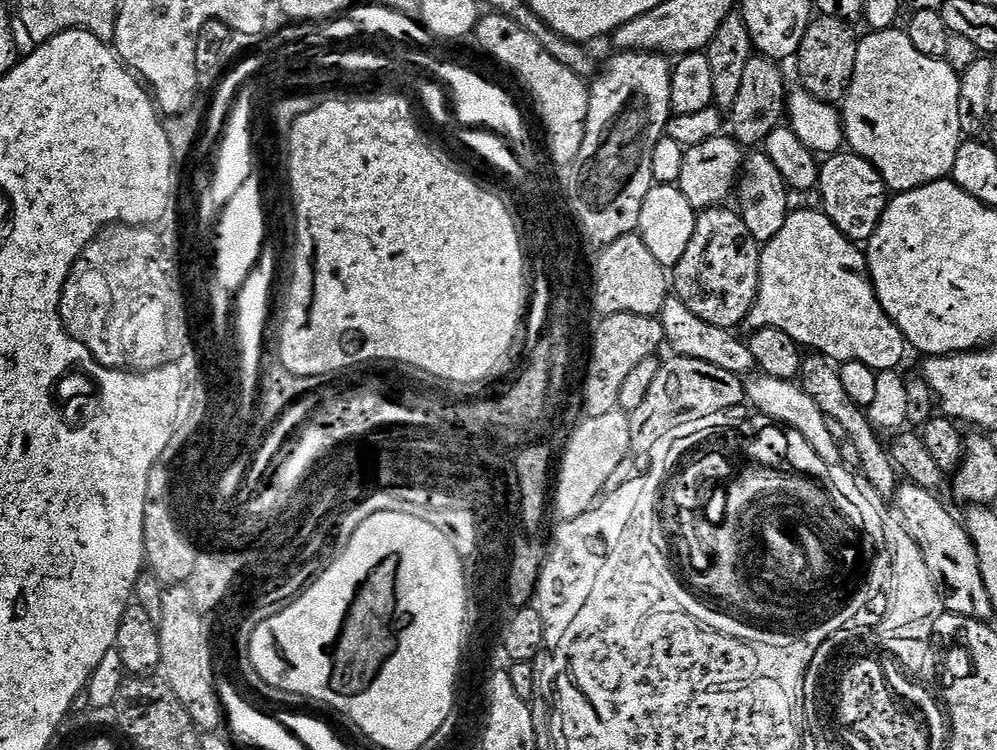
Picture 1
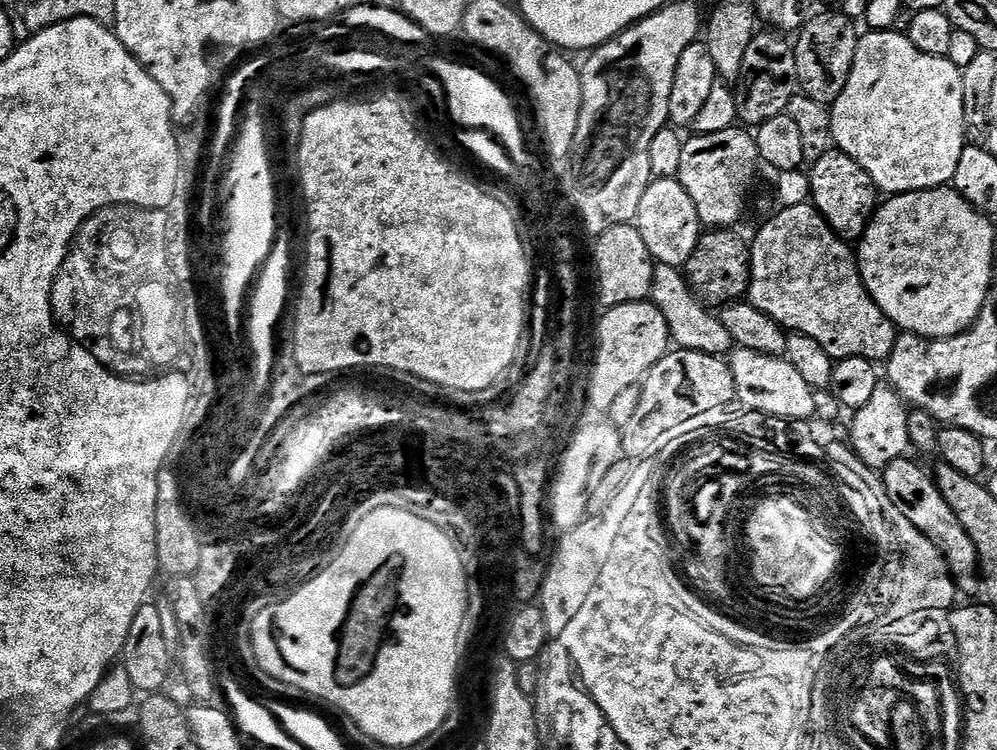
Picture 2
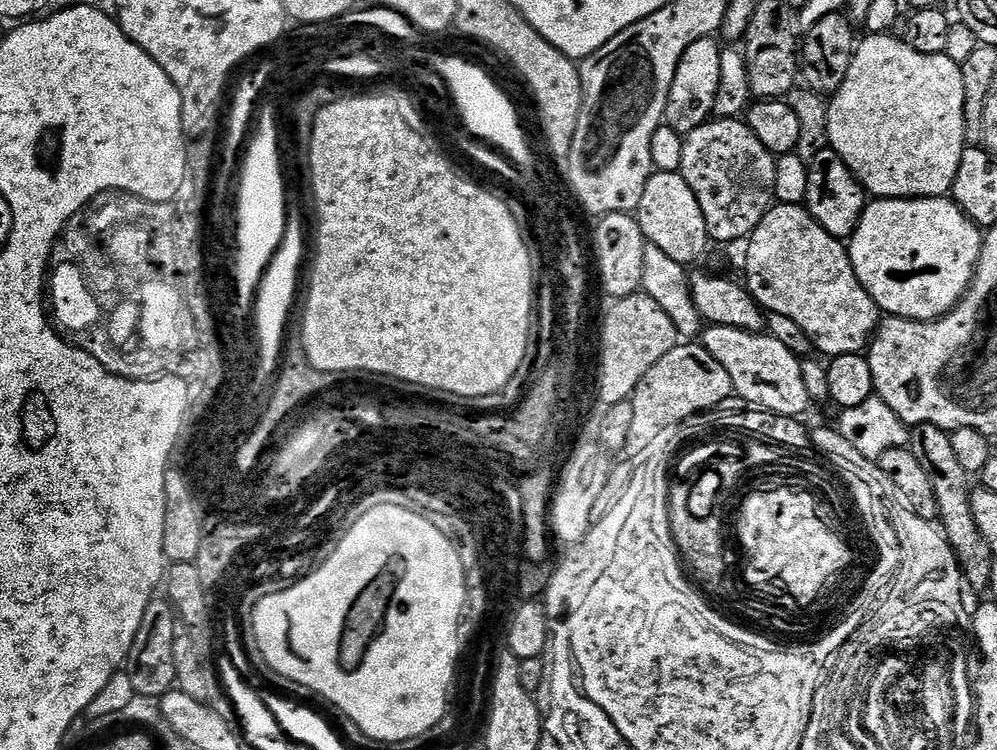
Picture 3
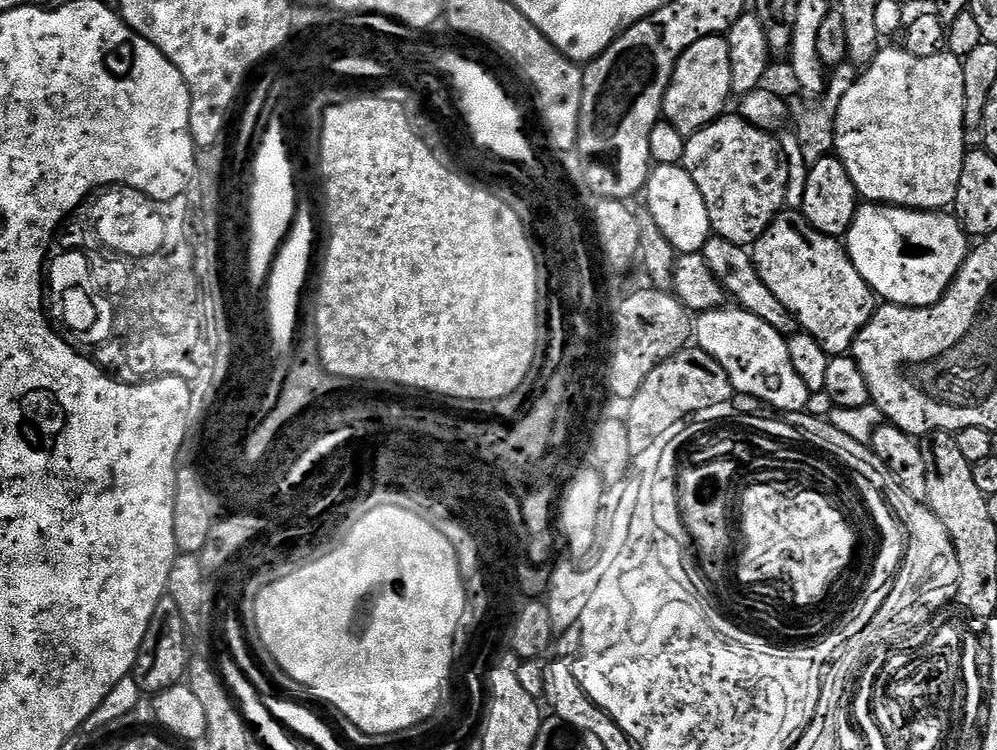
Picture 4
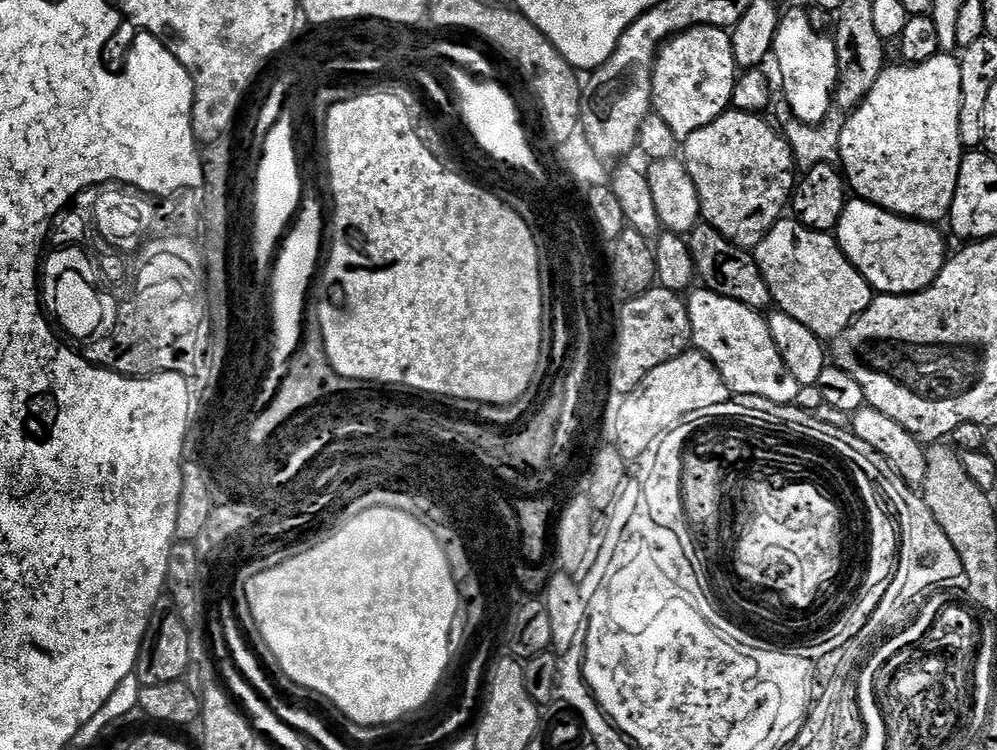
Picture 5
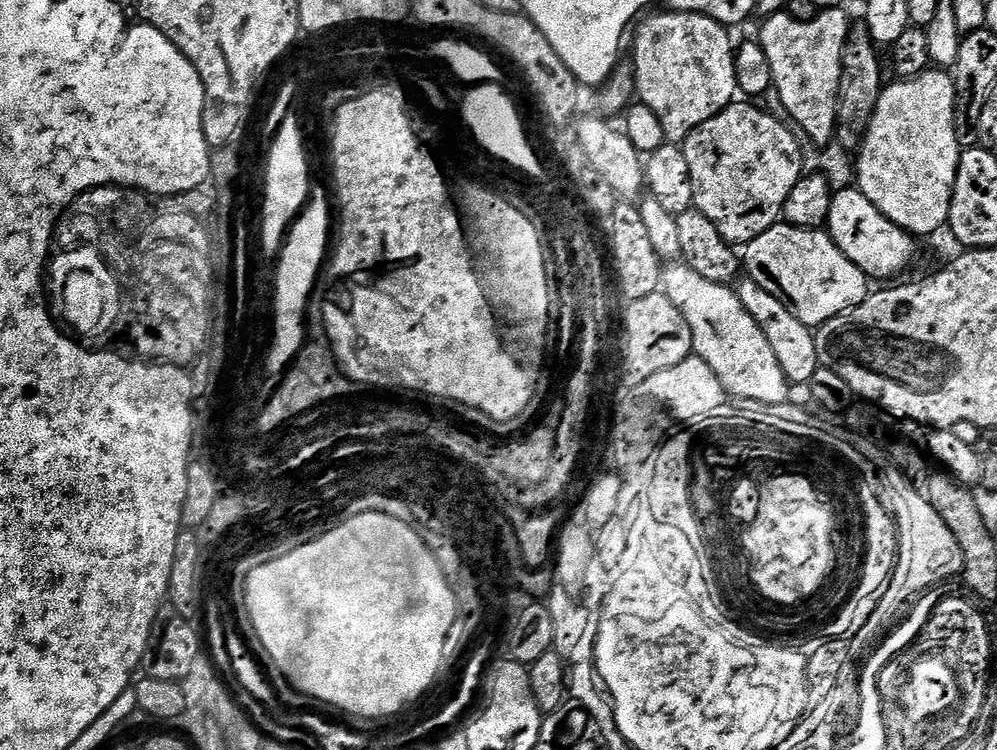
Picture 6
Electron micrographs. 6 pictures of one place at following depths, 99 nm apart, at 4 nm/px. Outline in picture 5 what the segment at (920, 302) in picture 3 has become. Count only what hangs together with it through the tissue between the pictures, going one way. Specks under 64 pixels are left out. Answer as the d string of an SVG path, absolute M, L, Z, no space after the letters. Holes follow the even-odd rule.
M852 198L842 210L834 235L848 261L877 293L911 296L932 285L950 255L943 234L936 228L935 223L896 216L869 200Z

